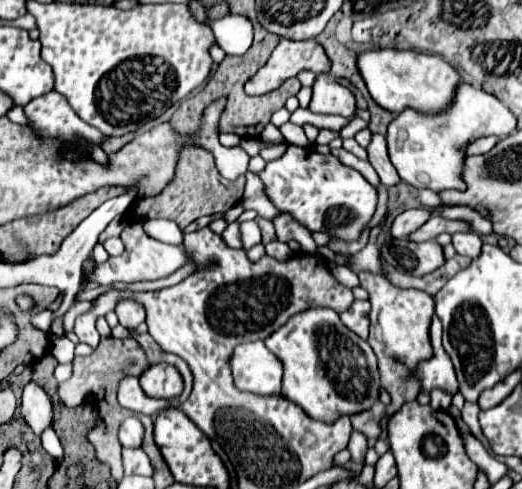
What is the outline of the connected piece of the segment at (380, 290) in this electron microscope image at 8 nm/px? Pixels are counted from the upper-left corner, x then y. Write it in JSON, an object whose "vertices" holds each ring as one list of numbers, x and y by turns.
{"vertices":[[360,271,360,285,370,293,370,337,368,343,376,351,378,367,380,367,380,383,390,393,390,403,386,405,384,419,398,411,404,403,418,397,422,391,420,381,414,377,414,371,420,361,432,359,432,345,428,337,430,321,434,315,434,299,416,289,400,289,390,285,380,275,374,275,370,271]]}

